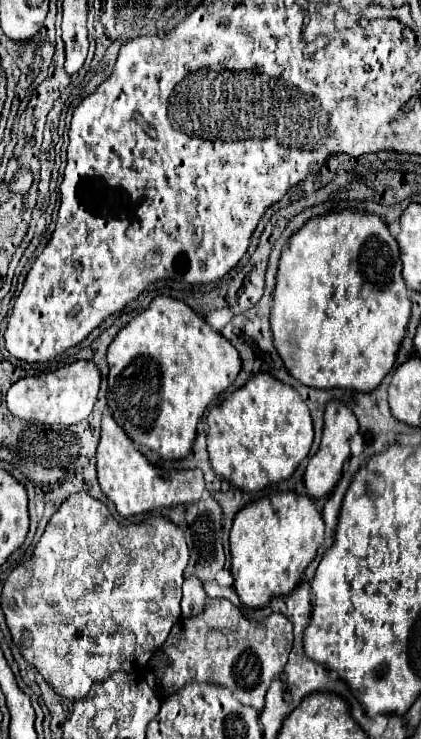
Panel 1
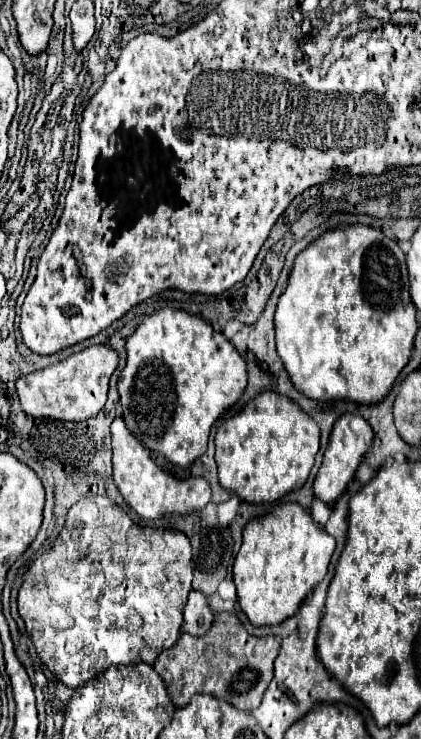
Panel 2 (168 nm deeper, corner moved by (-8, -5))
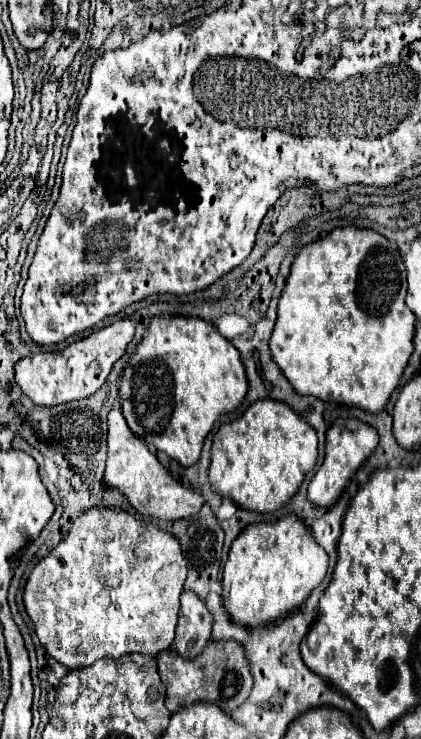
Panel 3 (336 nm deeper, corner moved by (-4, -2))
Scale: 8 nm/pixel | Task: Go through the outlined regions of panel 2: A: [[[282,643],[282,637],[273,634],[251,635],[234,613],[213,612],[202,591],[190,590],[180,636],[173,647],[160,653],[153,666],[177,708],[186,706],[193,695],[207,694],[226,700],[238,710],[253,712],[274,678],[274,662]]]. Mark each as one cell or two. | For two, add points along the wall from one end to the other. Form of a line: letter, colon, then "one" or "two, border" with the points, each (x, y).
A: two, border (215, 612), (210, 626), (203, 634), (195, 635), (185, 631), (181, 632)

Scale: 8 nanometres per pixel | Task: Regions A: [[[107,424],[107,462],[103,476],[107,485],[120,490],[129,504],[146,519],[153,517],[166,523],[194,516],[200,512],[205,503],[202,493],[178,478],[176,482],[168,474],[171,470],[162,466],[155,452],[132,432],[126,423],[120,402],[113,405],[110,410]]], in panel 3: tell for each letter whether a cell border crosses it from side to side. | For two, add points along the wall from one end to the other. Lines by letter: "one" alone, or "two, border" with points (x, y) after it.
A: one

